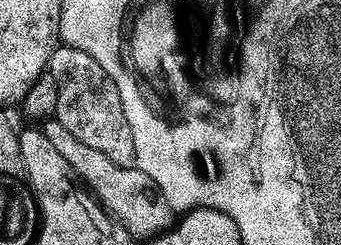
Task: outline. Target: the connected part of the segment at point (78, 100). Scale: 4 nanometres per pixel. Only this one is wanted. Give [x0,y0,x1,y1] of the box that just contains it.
[46,45,136,167]

